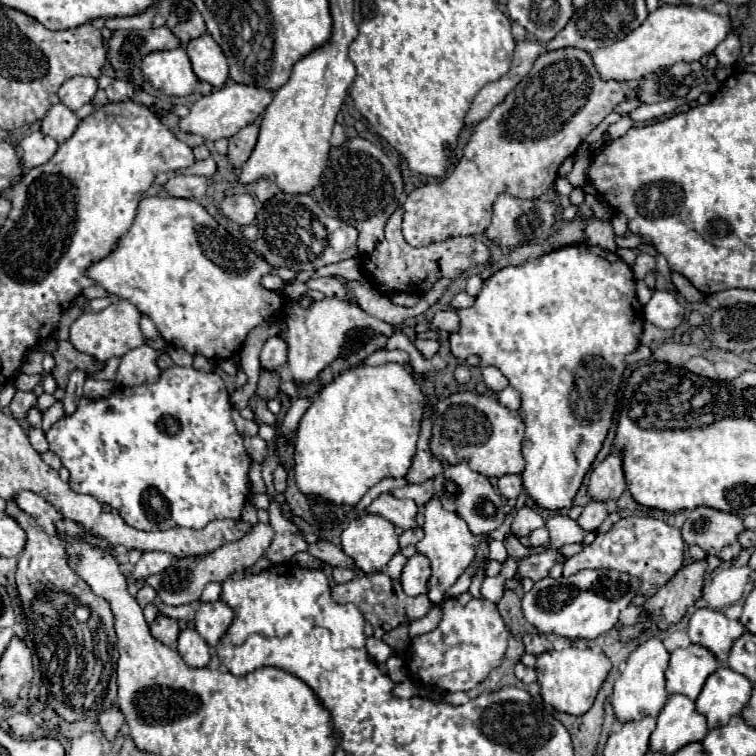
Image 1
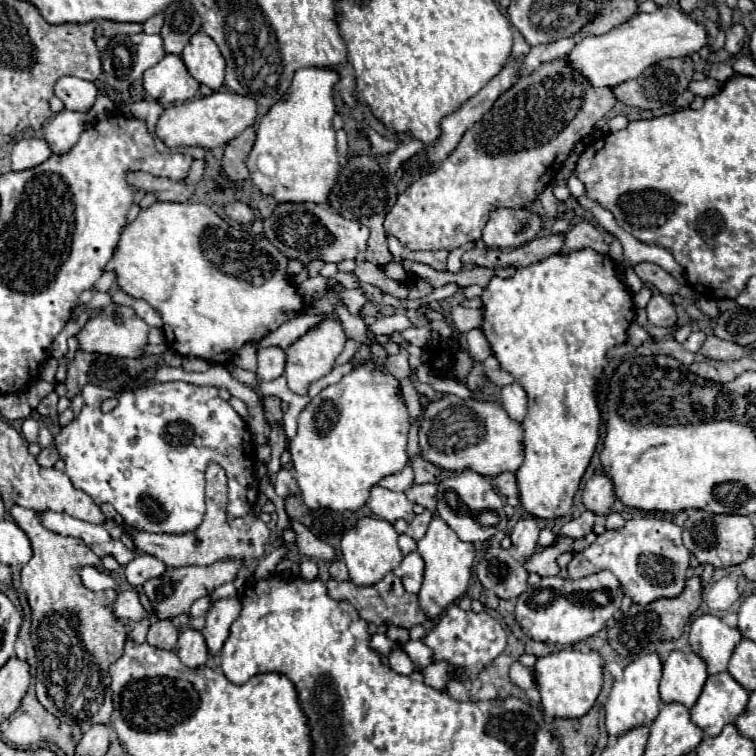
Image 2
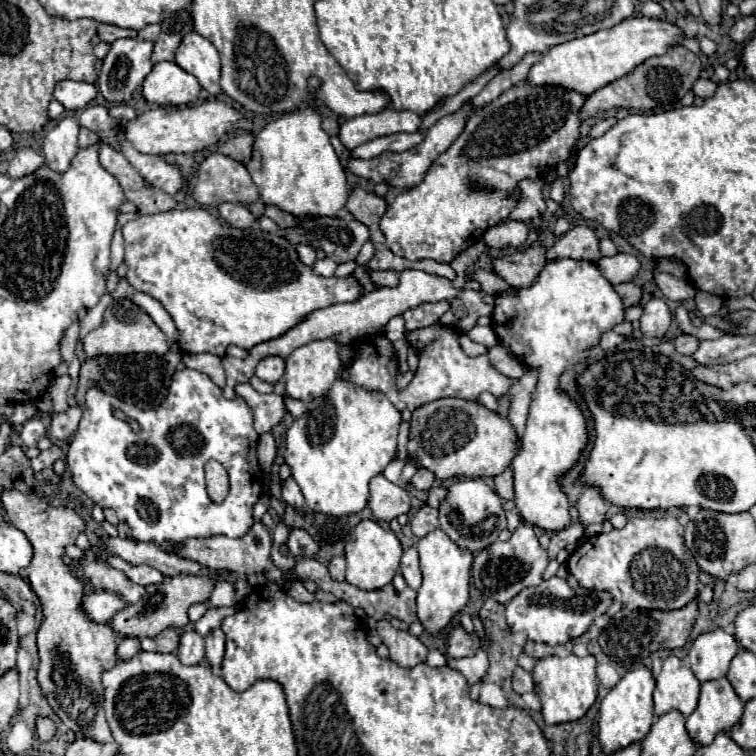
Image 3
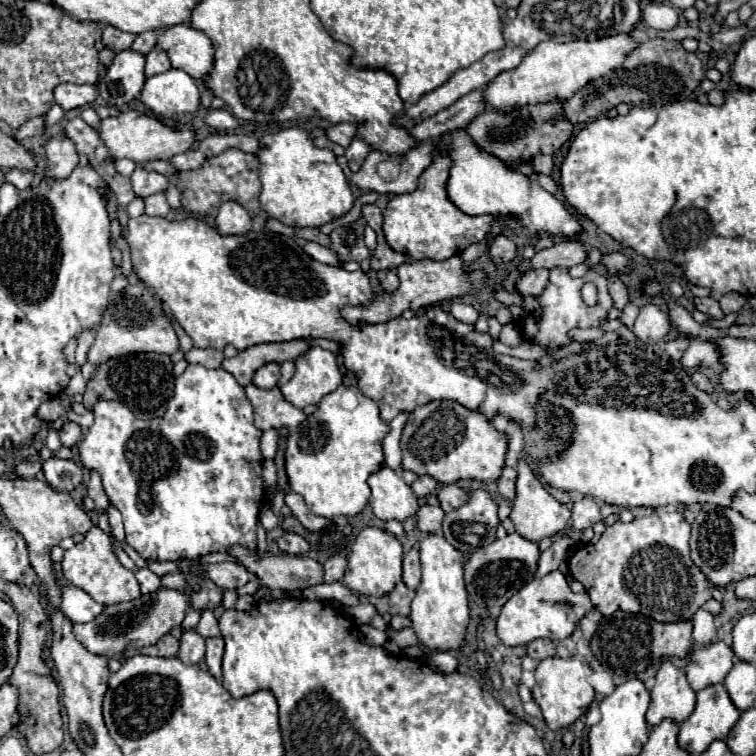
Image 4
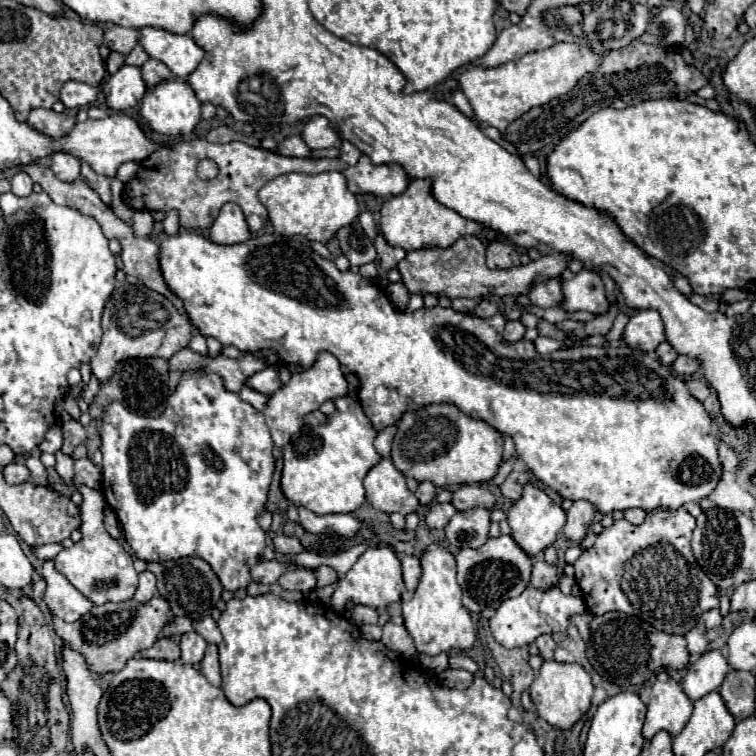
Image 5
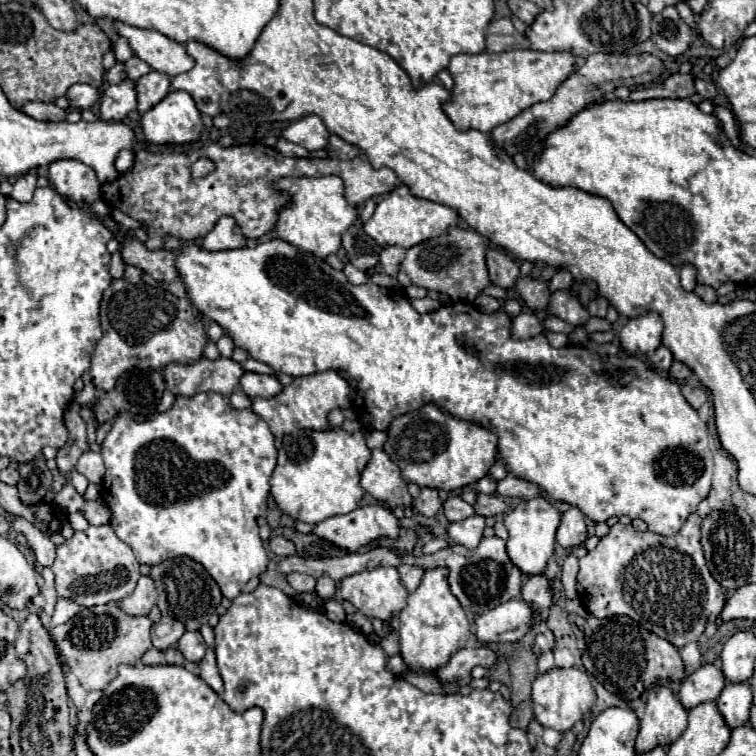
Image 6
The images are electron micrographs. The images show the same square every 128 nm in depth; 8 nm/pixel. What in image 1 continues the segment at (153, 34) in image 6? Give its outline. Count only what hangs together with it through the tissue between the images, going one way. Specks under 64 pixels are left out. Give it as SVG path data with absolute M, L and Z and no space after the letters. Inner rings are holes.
M210 34L192 40L186 46L186 54L190 56L192 70L200 80L212 84L214 88L222 88L226 84L228 60Z

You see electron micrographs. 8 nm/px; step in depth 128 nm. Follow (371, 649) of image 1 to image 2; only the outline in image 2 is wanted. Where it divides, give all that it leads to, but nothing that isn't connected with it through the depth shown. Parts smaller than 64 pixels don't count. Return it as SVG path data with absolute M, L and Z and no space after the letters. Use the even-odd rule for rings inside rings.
M374 634L370 646L372 646L380 656L388 656L388 652L394 648L394 642L388 640L384 634ZM414 640L406 642L406 644L404 644L404 650L408 652L408 656L412 658L412 662L414 662L418 668L424 668L424 666L434 664L434 654L432 654L432 650L430 650L422 640L418 640L418 642L414 642Z

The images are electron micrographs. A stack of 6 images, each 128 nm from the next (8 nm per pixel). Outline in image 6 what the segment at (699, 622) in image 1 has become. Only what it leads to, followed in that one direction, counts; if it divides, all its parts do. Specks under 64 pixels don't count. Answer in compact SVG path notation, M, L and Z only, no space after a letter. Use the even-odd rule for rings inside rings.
M704 664L686 680L682 680L678 700L686 710L704 702L714 702L720 696L724 682L726 680L720 676L720 668L716 664Z

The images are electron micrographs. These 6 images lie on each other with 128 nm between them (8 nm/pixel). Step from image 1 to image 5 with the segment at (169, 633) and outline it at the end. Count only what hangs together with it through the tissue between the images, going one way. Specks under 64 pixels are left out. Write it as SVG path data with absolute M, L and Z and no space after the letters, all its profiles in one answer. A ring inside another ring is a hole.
M158 638L152 648L140 652L142 658L156 658L156 660L180 660L180 648L172 638Z

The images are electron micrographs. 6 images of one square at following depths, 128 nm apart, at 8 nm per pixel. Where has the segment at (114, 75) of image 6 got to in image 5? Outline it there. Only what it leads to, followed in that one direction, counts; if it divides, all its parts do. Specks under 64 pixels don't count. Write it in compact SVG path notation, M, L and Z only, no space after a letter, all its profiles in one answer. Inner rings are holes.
M111 51L110 55L105 61L106 69L110 75L115 74L124 64L125 64L125 56Z

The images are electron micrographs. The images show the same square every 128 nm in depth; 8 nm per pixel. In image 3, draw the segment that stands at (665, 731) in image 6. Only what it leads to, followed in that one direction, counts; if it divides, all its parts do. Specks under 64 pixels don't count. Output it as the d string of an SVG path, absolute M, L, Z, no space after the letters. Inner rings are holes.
M668 656L656 676L654 714L662 716L670 710L678 710L682 716L690 716L696 710L698 694L700 682L688 664L676 656Z

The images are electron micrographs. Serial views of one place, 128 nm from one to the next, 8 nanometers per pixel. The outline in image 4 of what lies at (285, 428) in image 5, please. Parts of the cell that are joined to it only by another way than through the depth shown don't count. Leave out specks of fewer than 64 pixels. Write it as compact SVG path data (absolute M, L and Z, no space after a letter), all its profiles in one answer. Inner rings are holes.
M310 348L296 358L296 372L292 380L280 386L282 396L296 408L318 404L326 394L342 384L336 356L324 348ZM269 429L263 433L260 440L260 448L264 458L274 458L278 450L279 434L277 429Z

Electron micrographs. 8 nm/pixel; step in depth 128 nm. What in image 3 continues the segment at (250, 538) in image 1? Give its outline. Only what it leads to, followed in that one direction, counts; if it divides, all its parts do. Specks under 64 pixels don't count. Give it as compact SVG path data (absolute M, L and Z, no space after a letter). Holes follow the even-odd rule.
M184 574L184 576L174 576L162 584L156 586L148 586L146 594L132 606L126 606L122 610L118 610L112 620L108 622L108 626L122 638L154 638L158 636L164 628L182 628L188 624L188 608L192 604L198 602L206 602L210 598L210 592L214 588L214 576L212 578L204 578L204 576L192 576L192 574Z

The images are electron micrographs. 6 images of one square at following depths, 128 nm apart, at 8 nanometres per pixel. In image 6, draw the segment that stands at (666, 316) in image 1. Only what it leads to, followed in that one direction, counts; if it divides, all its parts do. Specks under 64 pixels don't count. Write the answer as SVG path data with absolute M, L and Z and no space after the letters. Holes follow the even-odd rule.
M648 312L644 316L632 318L620 330L620 344L632 354L648 356L662 342L662 322L656 314Z

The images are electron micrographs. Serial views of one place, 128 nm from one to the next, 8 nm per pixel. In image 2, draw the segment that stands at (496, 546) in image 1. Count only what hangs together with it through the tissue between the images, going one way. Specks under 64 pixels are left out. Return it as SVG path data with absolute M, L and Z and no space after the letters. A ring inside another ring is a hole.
M568 538L556 540L544 552L538 552L536 556L532 556L532 560L528 560L528 572L536 572L540 576L558 576L560 568L556 564L556 558L562 552L570 552L570 548L572 548L572 540Z

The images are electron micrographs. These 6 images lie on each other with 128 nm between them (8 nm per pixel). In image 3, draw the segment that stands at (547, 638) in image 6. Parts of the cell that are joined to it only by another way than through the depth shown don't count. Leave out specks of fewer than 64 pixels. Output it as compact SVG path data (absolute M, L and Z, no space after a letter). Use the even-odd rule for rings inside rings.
M528 640L528 642L526 642L526 646L524 646L524 652L526 652L528 656L532 656L532 658L540 660L540 658L552 656L552 654L554 654L554 648L552 648L552 646L548 646L548 644L538 644L538 642Z

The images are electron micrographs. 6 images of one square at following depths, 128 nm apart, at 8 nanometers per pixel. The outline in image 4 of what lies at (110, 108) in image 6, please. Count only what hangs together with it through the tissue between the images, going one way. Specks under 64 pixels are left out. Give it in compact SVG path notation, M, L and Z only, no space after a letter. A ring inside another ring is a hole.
M134 50L118 52L106 76L98 82L100 96L112 106L124 106L134 100L146 82L144 64L146 58Z

